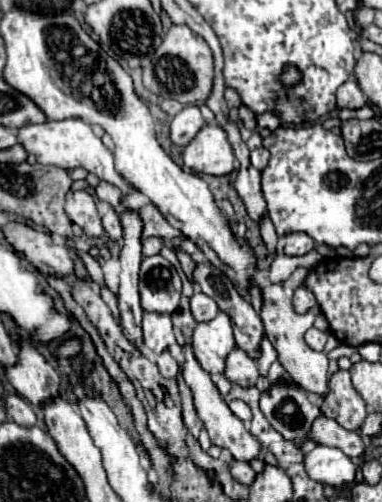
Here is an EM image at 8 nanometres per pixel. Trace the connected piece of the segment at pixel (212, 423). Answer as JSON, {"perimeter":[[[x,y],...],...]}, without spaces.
{"perimeter":[[[183,347],[183,357],[185,357],[185,361],[183,361],[183,377],[185,377],[185,381],[189,381],[189,387],[193,389],[195,409],[197,409],[201,421],[205,423],[205,429],[207,429],[207,433],[209,433],[211,443],[217,445],[217,447],[221,447],[221,449],[227,449],[227,451],[233,455],[235,461],[247,461],[247,463],[249,463],[249,461],[257,459],[259,449],[261,449],[259,441],[243,427],[243,421],[231,413],[229,405],[227,405],[227,403],[223,401],[223,397],[219,395],[219,391],[217,391],[215,383],[211,381],[211,377],[209,377],[209,375],[201,369],[201,365],[197,363],[197,359],[195,359],[195,355],[193,355],[193,351],[191,351],[191,347]]]}

